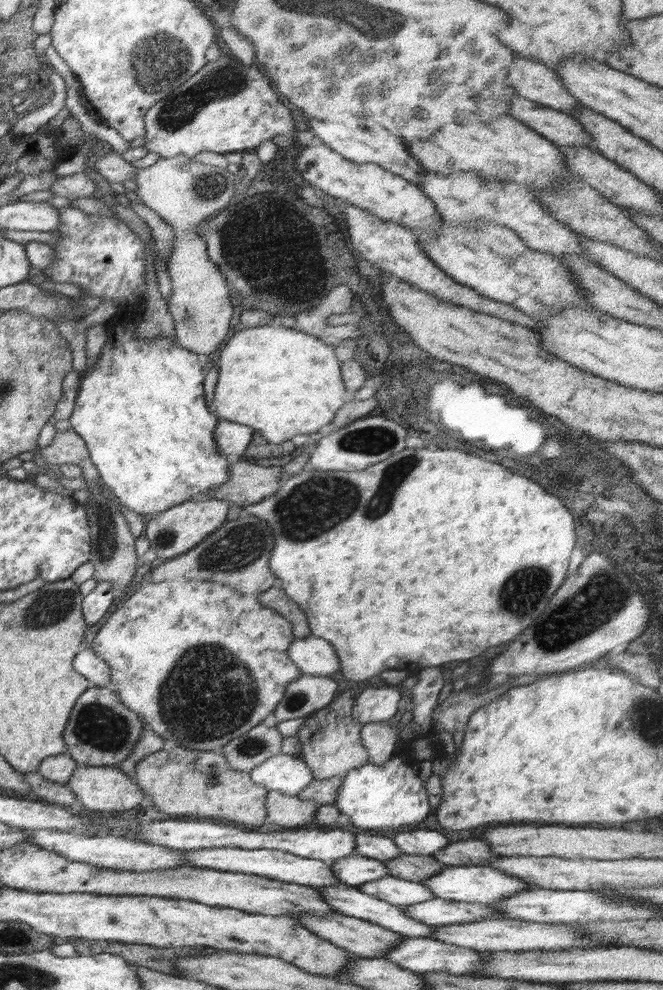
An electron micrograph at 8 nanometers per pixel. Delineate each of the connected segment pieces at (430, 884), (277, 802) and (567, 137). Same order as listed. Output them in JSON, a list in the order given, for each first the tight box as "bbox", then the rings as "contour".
[{"bbox":[421,865,536,905],"contour":[[[485,865],[452,866],[440,870],[440,874],[427,878],[421,882],[428,890],[433,892],[436,898],[454,900],[460,902],[484,903],[490,905],[501,898],[520,891],[536,889],[533,884],[524,882],[519,876],[513,876],[501,870],[492,869]]]},{"bbox":[258,790,319,832],"contour":[[[272,790],[267,798],[266,820],[258,825],[258,832],[274,828],[300,829],[311,826],[311,820],[319,807],[310,800],[300,800],[294,796]]]},{"bbox":[508,95,595,151],"contour":[[[514,95],[508,102],[508,114],[523,122],[532,130],[537,131],[544,138],[554,143],[558,147],[588,147],[595,151],[595,145],[591,141],[589,134],[583,129],[583,126],[568,112],[559,111],[543,104],[522,98],[520,95]]]}]

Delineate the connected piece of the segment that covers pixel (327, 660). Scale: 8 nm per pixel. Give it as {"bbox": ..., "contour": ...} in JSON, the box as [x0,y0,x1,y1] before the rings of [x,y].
{"bbox":[287,635,340,676],"contour":[[[310,635],[294,639],[287,650],[288,658],[302,673],[320,676],[338,676],[340,661],[334,654],[331,642]]]}

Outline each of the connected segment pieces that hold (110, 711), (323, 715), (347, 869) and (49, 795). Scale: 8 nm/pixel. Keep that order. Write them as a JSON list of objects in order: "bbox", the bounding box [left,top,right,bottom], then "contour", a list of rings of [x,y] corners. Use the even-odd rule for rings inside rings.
[{"bbox":[63,686,145,766],"contour":[[[91,686],[84,692],[84,698],[76,701],[72,718],[68,719],[68,730],[63,738],[68,738],[67,754],[79,766],[117,766],[130,757],[140,736],[144,734],[145,723],[136,711],[124,706],[123,701],[106,687]]]},{"bbox":[295,688,369,780],"contour":[[[341,688],[340,695],[335,696],[329,705],[304,717],[304,726],[300,726],[300,732],[295,736],[300,739],[302,760],[316,780],[343,777],[349,770],[369,763],[368,752],[360,740],[362,725],[352,718],[355,697],[350,688]]]},{"bbox":[332,855,388,887],"contour":[[[350,855],[339,858],[332,864],[332,873],[339,882],[349,887],[356,887],[368,881],[388,877],[384,862],[365,856]]]},{"bbox":[23,770,77,808],"contour":[[[37,770],[23,773],[23,780],[30,785],[30,791],[43,801],[67,808],[77,800],[72,789],[62,783],[44,778]]]}]

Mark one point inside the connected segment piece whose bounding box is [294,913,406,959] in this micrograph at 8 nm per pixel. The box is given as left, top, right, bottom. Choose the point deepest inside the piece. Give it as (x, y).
(367, 940)

